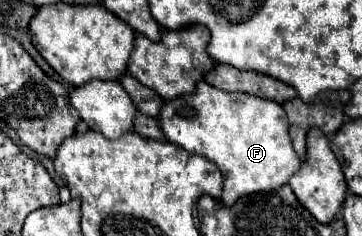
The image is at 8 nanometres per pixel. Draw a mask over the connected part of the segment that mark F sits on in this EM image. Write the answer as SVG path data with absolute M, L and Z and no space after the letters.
M203 81L203 85L197 85L197 93L167 101L159 123L171 143L219 167L223 173L221 201L229 207L245 195L281 189L289 183L293 173L301 169L301 159L289 137L287 113L275 101L249 97L245 93L225 93Z

